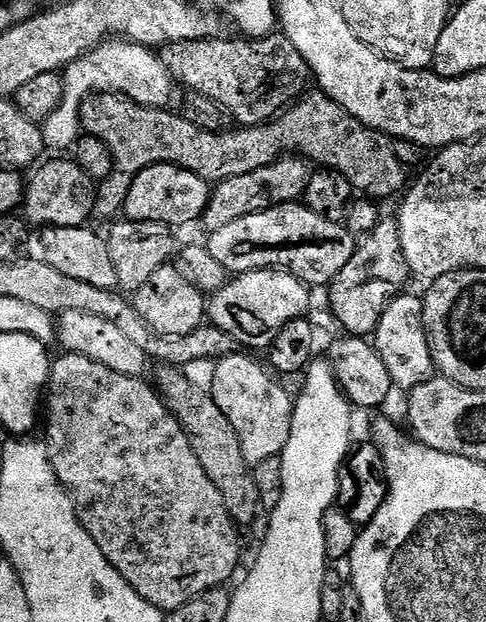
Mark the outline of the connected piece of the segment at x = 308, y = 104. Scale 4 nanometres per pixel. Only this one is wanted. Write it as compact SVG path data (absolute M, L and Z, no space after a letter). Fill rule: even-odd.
M109 90L102 91L102 93L102 96L90 95L81 103L79 124L88 135L104 142L109 148L112 163L121 164L121 172L125 178L132 178L144 168L150 168L156 164L174 164L176 168L187 170L204 180L220 182L227 178L235 178L239 174L251 174L273 163L285 153L300 154L306 161L314 160L322 169L339 173L343 178L347 178L354 193L364 194L377 202L382 202L381 200L387 199L388 196L395 195L397 191L400 193L406 187L407 169L399 162L399 158L395 158L394 141L385 133L375 132L363 122L359 122L351 113L340 108L330 96L326 96L320 90L310 91L304 98L286 108L276 120L267 124L259 124L256 128L241 126L236 129L238 132L229 132L230 130L204 132L185 121L181 114L172 116L169 110L144 108L126 96L116 95Z

